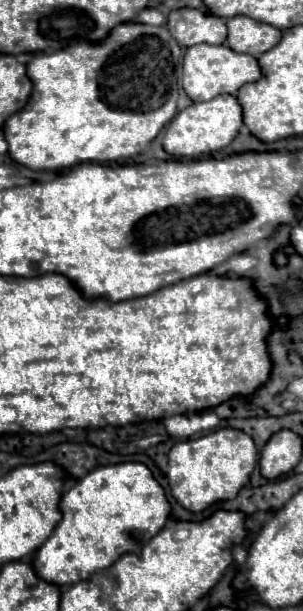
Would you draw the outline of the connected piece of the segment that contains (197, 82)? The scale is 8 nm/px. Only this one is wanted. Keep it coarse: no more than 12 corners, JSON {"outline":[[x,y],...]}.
{"outline":[[192,45],[182,87],[192,101],[234,95],[262,71],[226,45]]}

